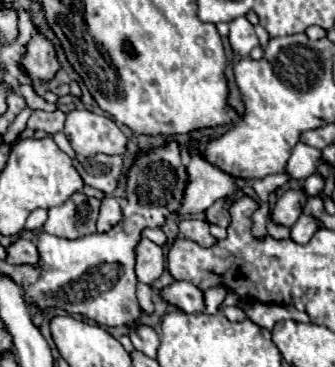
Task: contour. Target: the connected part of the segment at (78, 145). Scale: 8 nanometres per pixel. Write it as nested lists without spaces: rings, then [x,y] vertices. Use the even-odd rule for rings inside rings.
[[[88,110],[68,112],[64,134],[78,156],[124,154],[126,150],[126,136],[120,128],[110,118]]]

